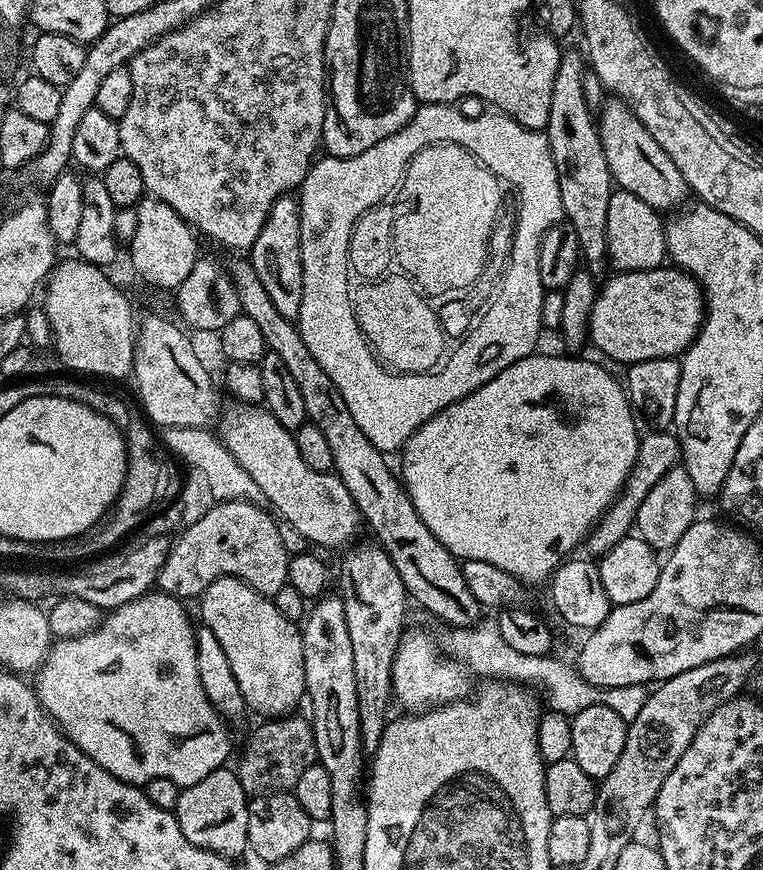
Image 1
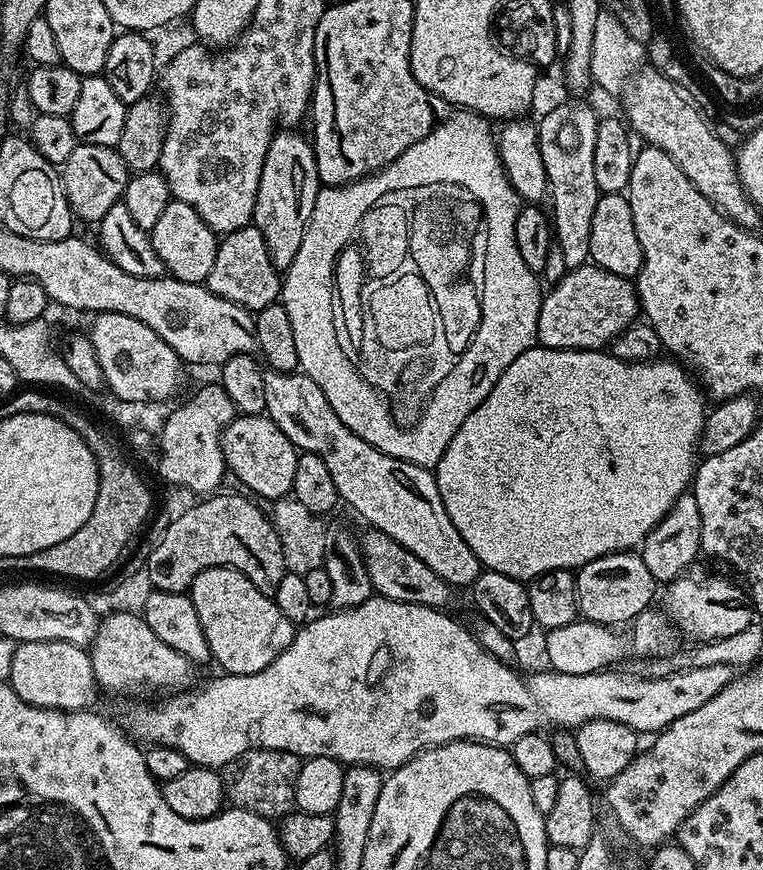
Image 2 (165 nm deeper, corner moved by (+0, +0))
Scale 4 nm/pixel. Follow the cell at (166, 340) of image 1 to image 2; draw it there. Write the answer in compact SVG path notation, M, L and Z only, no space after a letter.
M267 414L237 415L225 426L220 441L225 465L236 464L236 476L249 488L249 493L257 492L261 496L259 499L264 502L282 499L291 493L298 450Z

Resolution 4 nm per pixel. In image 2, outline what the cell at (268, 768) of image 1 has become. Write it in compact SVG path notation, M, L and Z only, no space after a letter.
M255 748L225 764L219 773L227 803L259 816L283 818L296 808L296 783L301 757L269 748Z

